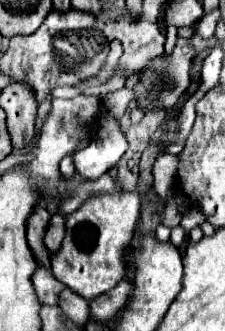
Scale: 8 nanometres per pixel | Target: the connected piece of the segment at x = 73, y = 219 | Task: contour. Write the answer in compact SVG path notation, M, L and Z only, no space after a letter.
M136 192L100 194L88 198L78 210L66 216L66 236L62 248L50 254L52 274L70 290L92 300L124 278L124 248L132 238L140 198Z

